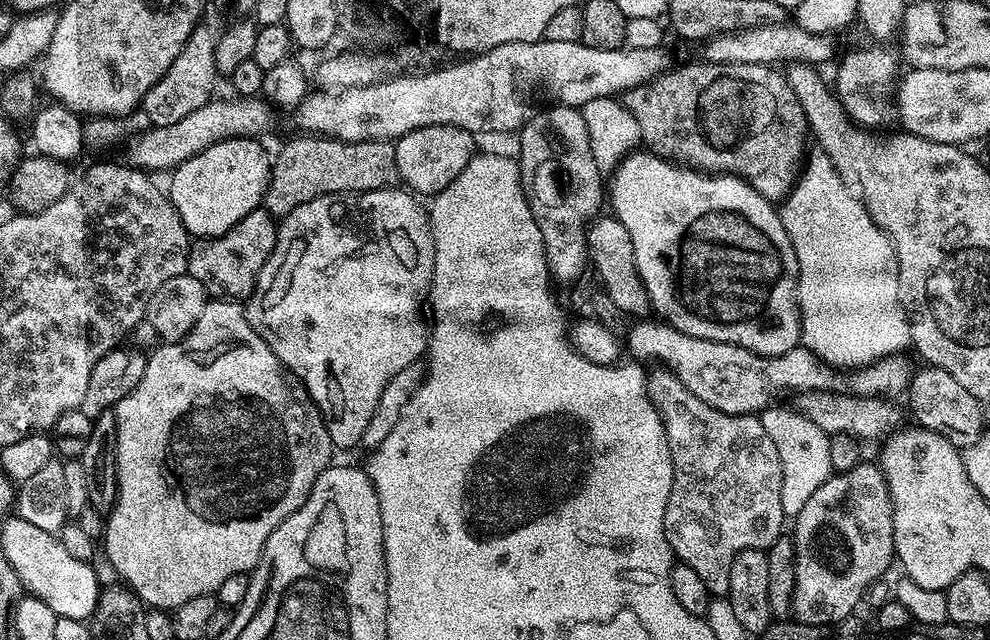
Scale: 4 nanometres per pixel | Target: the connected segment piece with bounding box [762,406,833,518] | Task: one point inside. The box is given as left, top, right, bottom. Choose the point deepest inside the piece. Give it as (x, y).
(803, 446)

